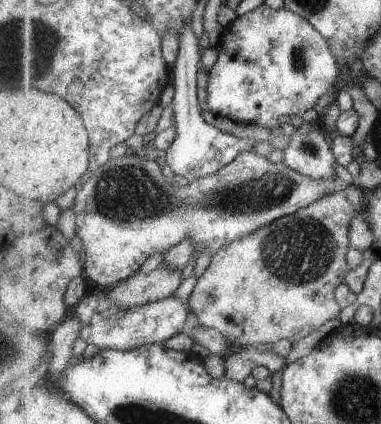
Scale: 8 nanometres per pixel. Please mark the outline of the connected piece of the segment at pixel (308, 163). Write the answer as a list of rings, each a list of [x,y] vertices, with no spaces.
[[[291,126],[289,130],[290,142],[284,149],[284,164],[311,176],[312,178],[337,178],[336,154],[332,152],[329,136],[314,127],[312,132],[304,134]]]

